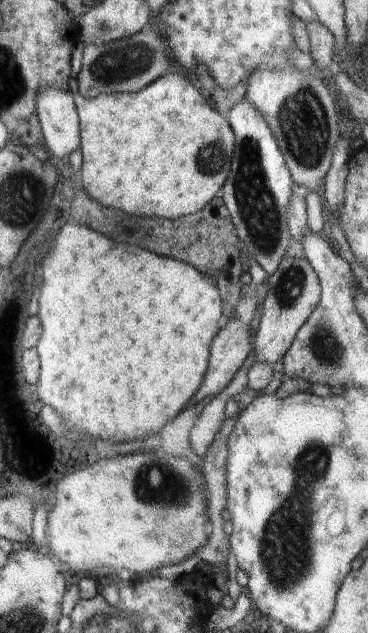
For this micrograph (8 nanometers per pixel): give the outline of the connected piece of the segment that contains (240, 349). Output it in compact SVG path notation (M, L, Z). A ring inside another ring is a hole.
M237 316L228 320L212 340L202 383L186 405L198 404L207 396L218 395L232 381L249 351L254 349L249 337L249 326L243 325Z

